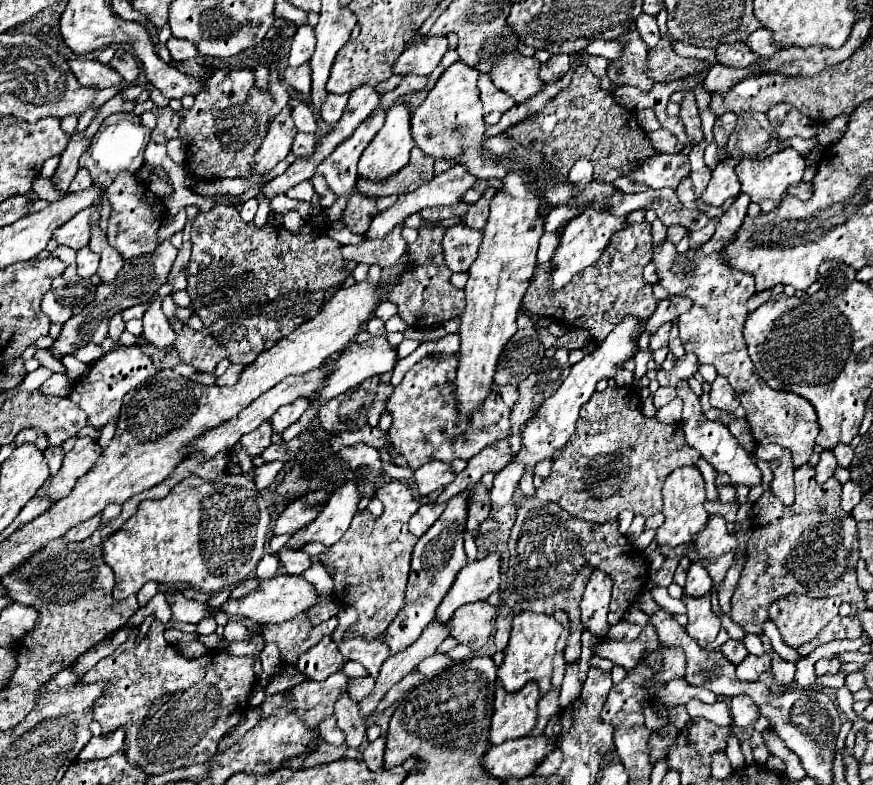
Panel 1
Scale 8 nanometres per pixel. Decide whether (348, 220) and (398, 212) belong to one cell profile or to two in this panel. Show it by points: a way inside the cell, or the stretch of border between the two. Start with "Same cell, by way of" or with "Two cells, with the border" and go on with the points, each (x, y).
Two cells, with the border (363, 235), (367, 232), (371, 221), (381, 211), (391, 207), (400, 196)

